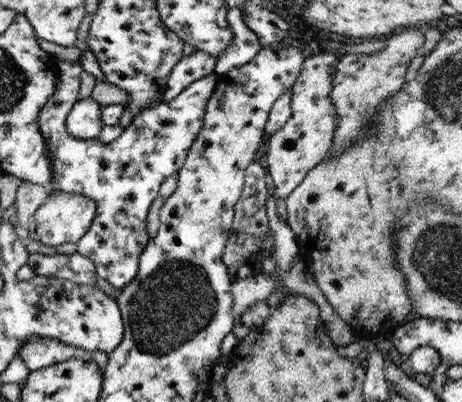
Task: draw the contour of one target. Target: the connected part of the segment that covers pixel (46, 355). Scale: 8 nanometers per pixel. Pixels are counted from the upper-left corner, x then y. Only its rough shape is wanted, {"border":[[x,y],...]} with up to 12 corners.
{"border":[[26,337],[16,356],[29,371],[69,358],[92,360],[52,337]]}

